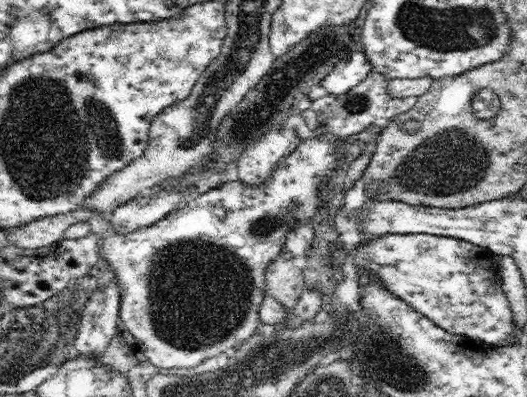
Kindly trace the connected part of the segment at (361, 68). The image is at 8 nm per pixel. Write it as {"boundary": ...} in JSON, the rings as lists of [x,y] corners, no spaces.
{"boundary":[[[363,50],[354,51],[343,61],[339,61],[319,85],[325,89],[327,95],[342,95],[361,84],[361,81],[365,80],[371,70],[372,65]]]}

